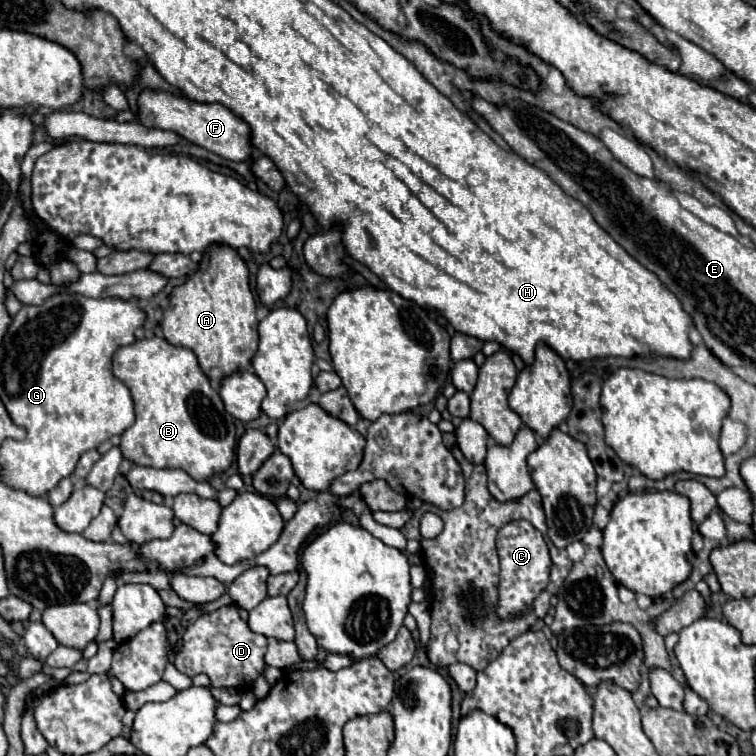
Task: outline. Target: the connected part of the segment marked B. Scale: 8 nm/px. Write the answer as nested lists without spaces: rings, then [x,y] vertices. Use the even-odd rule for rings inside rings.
[[[138,339],[132,345],[120,347],[114,355],[114,375],[130,389],[136,409],[136,421],[122,433],[122,455],[142,467],[182,467],[194,479],[210,479],[224,473],[232,465],[236,447],[234,417],[224,411],[224,403],[208,377],[202,373],[196,355],[186,347],[174,347],[166,339]]]

